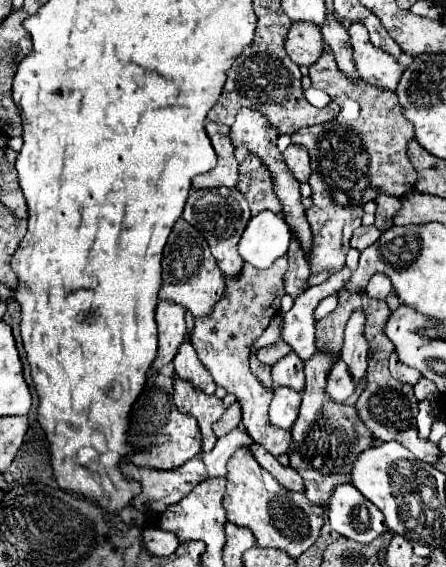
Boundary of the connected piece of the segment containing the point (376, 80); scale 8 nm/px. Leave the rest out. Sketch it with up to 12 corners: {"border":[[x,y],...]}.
{"border":[[359,21],[349,25],[361,79],[395,91],[403,75],[397,59],[375,49]]}

